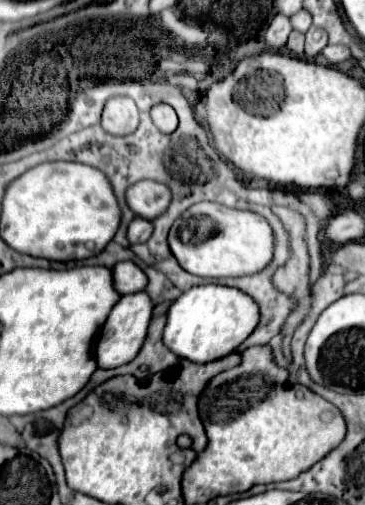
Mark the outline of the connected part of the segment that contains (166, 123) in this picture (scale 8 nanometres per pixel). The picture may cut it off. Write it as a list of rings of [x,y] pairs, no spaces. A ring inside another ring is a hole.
[[[159,103],[159,105],[153,105],[153,107],[151,107],[151,119],[153,119],[153,123],[155,123],[163,133],[171,133],[171,131],[175,131],[175,127],[177,127],[175,109],[173,109],[171,105],[165,105],[165,103]]]

